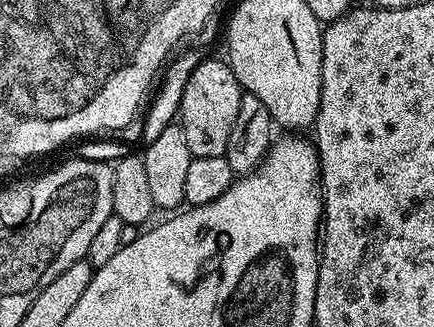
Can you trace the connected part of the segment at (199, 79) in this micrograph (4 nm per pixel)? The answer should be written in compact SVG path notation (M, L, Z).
M202 59L191 71L187 87L183 90L179 124L183 135L187 135L187 147L194 157L224 157L227 139L231 139L231 127L235 127L235 119L239 119L242 92L228 60Z

